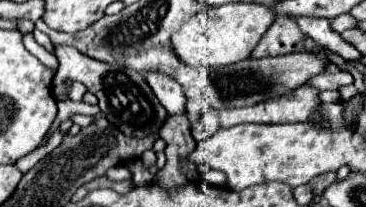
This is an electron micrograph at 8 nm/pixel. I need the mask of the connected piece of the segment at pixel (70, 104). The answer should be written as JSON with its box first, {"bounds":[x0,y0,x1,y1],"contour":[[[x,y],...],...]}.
{"bounds":[52,99,100,131],"contour":[[[66,99],[66,101],[58,101],[58,117],[56,117],[56,121],[54,121],[54,125],[52,125],[52,131],[56,131],[58,129],[58,125],[62,123],[62,121],[66,121],[70,115],[74,115],[74,113],[82,113],[82,115],[92,115],[92,117],[96,117],[96,115],[100,115],[100,107],[96,107],[96,105],[88,105],[88,103],[74,103],[74,101],[70,101],[70,99]]]}

